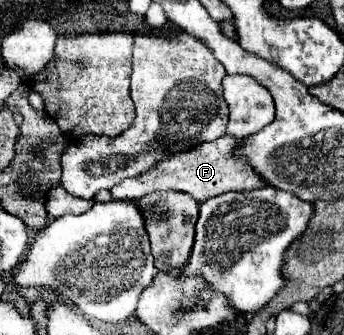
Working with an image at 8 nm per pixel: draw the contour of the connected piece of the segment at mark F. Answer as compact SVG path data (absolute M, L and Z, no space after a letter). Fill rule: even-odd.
M224 134L212 142L202 142L188 152L182 152L182 154L176 154L172 158L158 162L154 170L138 176L138 178L120 182L118 186L112 188L112 198L114 200L134 200L134 198L142 198L156 190L176 190L176 192L186 192L186 194L194 196L198 202L204 202L212 196L218 196L222 192L230 192L230 190L262 188L264 182L258 176L254 176L254 172L250 172L250 168L246 168L244 162L230 158L232 150L238 144L240 144L240 140L234 136L228 136L228 134Z

